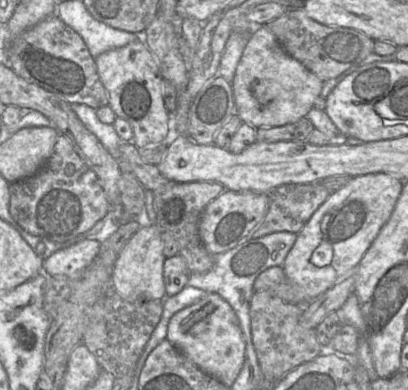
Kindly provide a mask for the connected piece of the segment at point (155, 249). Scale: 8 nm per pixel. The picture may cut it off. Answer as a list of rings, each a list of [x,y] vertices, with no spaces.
[[[155,223],[143,224],[121,250],[113,268],[111,285],[122,299],[129,302],[165,299],[163,265],[166,258],[161,235]]]

